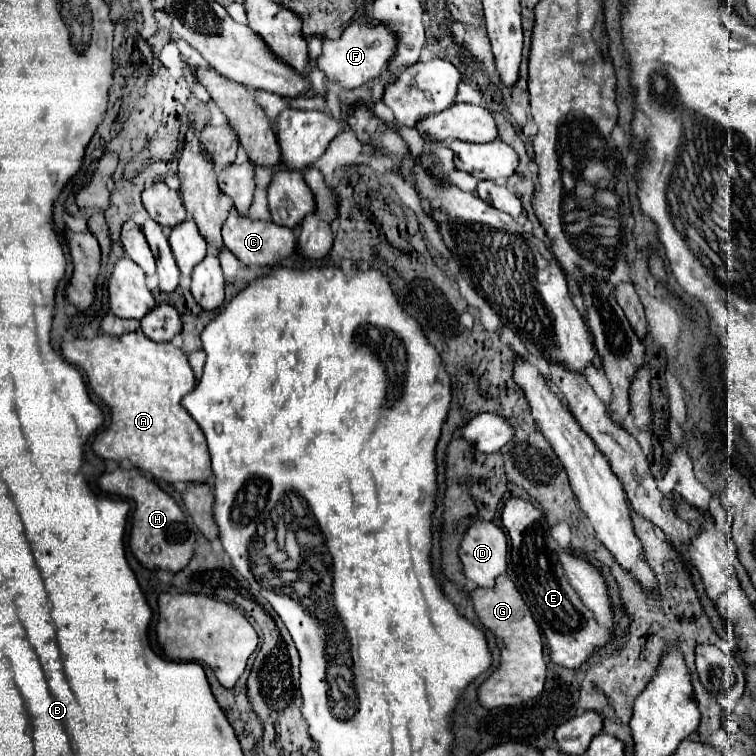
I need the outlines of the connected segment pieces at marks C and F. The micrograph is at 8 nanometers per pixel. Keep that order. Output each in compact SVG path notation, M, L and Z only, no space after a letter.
M234 207L230 209L230 215L224 221L222 239L224 239L224 245L246 265L278 263L280 259L288 257L294 251L294 243L296 243L292 229L274 225L272 221L256 221L256 219L250 219L250 217L242 217Z
M362 17L352 21L338 39L322 39L322 53L314 59L314 63L328 81L340 85L342 89L356 89L386 69L390 57L394 55L394 47L396 39L384 25L374 27L366 17Z

